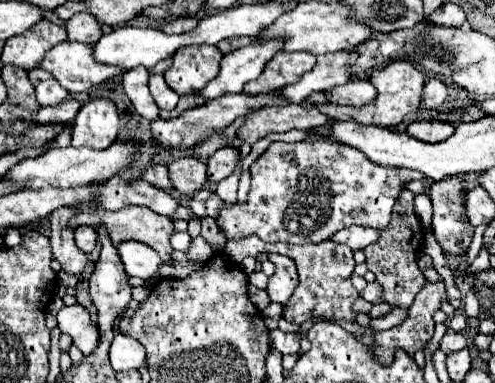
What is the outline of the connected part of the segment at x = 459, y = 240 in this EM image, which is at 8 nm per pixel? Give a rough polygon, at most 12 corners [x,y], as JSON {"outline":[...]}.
{"outline":[[467,175],[433,181],[433,235],[443,251],[465,255]]}

